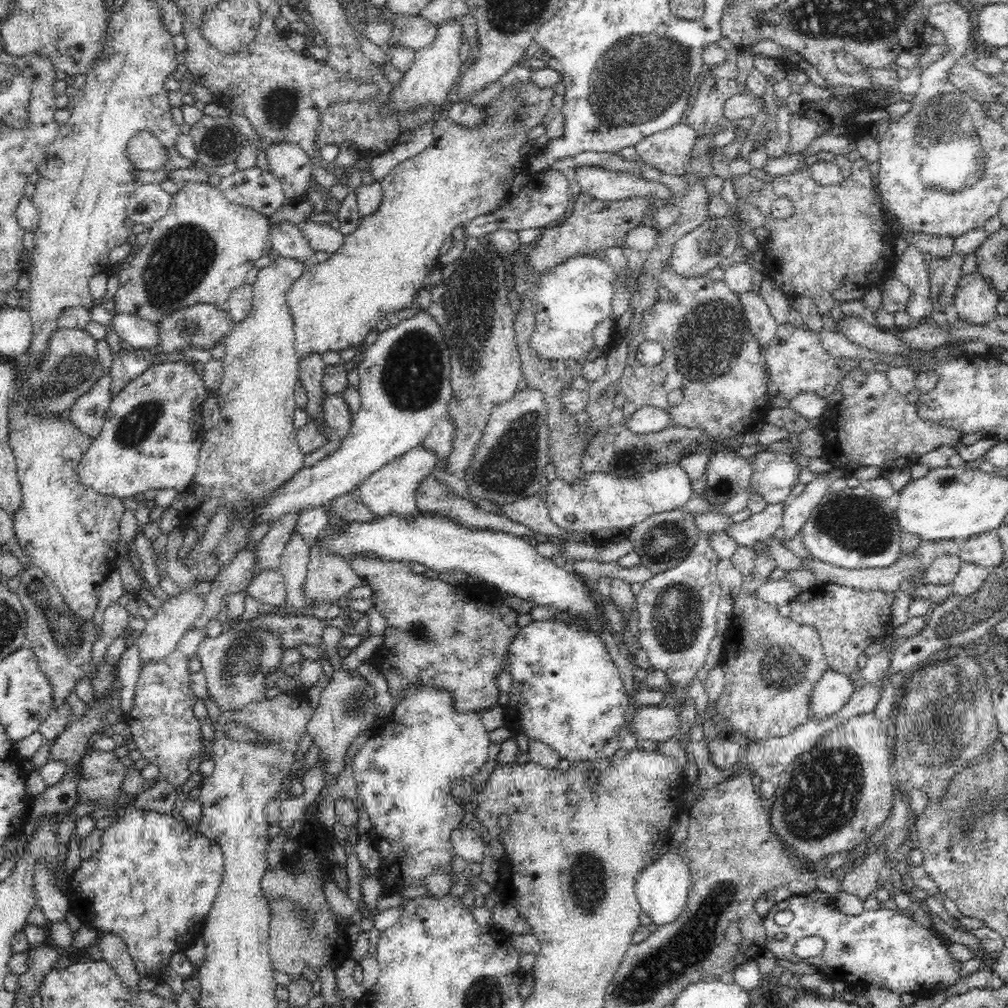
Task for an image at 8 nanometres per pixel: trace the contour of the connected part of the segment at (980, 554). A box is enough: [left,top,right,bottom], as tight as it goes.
[958,531,1004,569]

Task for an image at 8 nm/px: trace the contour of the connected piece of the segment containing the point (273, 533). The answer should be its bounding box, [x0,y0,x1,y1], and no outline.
[254,512,301,573]

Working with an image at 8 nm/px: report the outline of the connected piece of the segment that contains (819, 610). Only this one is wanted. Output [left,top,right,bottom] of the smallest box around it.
[790,582,892,674]

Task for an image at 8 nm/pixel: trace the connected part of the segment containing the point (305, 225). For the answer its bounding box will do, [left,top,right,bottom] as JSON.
[298,219,345,254]

